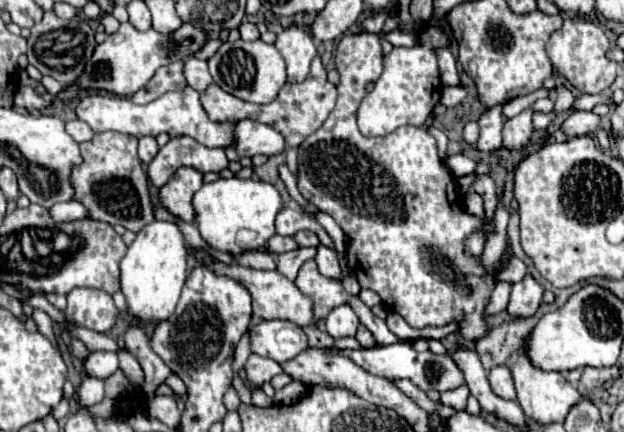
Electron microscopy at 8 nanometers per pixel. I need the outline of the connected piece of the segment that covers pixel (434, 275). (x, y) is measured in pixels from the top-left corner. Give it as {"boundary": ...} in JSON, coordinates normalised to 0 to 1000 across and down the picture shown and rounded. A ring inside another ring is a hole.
{"boundary":[[[574,76],[574,81],[551,81],[548,95],[542,100],[542,113],[538,113],[538,160],[545,169],[545,192],[542,192],[542,234],[538,234],[538,248],[532,252],[532,262],[526,266],[526,275],[519,280],[519,289],[500,308],[494,322],[484,326],[484,336],[478,340],[478,442],[484,447],[484,456],[500,470],[506,484],[513,488],[522,488],[529,493],[538,516],[548,525],[551,544],[558,549],[558,623],[561,632],[574,646],[577,664],[580,669],[596,669],[603,674],[615,706],[635,725],[641,725],[654,752],[667,757],[667,762],[676,762],[676,757],[686,757],[686,752],[715,752],[721,743],[737,743],[737,757],[740,757],[740,780],[744,785],[753,785],[753,789],[766,789],[769,780],[779,775],[779,734],[776,734],[776,711],[782,706],[782,692],[785,692],[785,678],[795,660],[792,650],[792,637],[779,632],[772,604],[760,604],[760,595],[747,595],[744,586],[744,549],[747,539],[756,539],[760,530],[766,525],[779,525],[782,544],[788,539],[792,521],[772,521],[772,512],[766,512],[760,498],[747,493],[737,470],[734,470],[734,447],[731,447],[731,424],[728,424],[728,410],[721,405],[715,377],[702,363],[702,340],[699,340],[699,322],[683,303],[683,294],[663,294],[663,289],[647,289],[647,294],[638,294],[635,303],[628,303],[625,313],[615,313],[615,317],[583,317],[571,289],[571,262],[574,262],[574,243],[580,234],[580,225],[587,220],[587,197],[593,188],[603,188],[612,169],[612,109],[609,109],[609,81],[603,76]]]}

